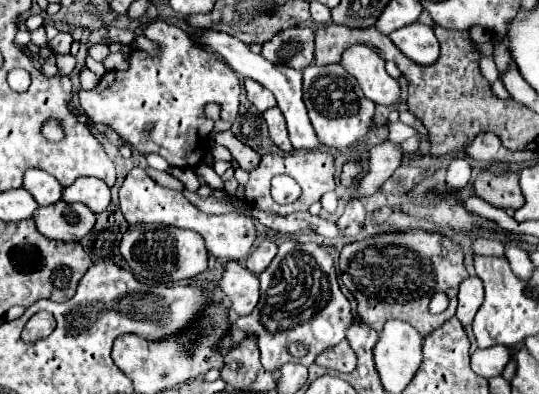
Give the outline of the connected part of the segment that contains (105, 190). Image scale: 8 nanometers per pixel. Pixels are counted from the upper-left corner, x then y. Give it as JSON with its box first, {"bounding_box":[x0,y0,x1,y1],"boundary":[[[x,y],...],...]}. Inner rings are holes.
{"bounding_box":[64,178,110,212],"boundary":[[[78,178],[72,186],[64,188],[64,202],[82,202],[92,212],[102,212],[110,204],[110,188],[98,178]]]}

